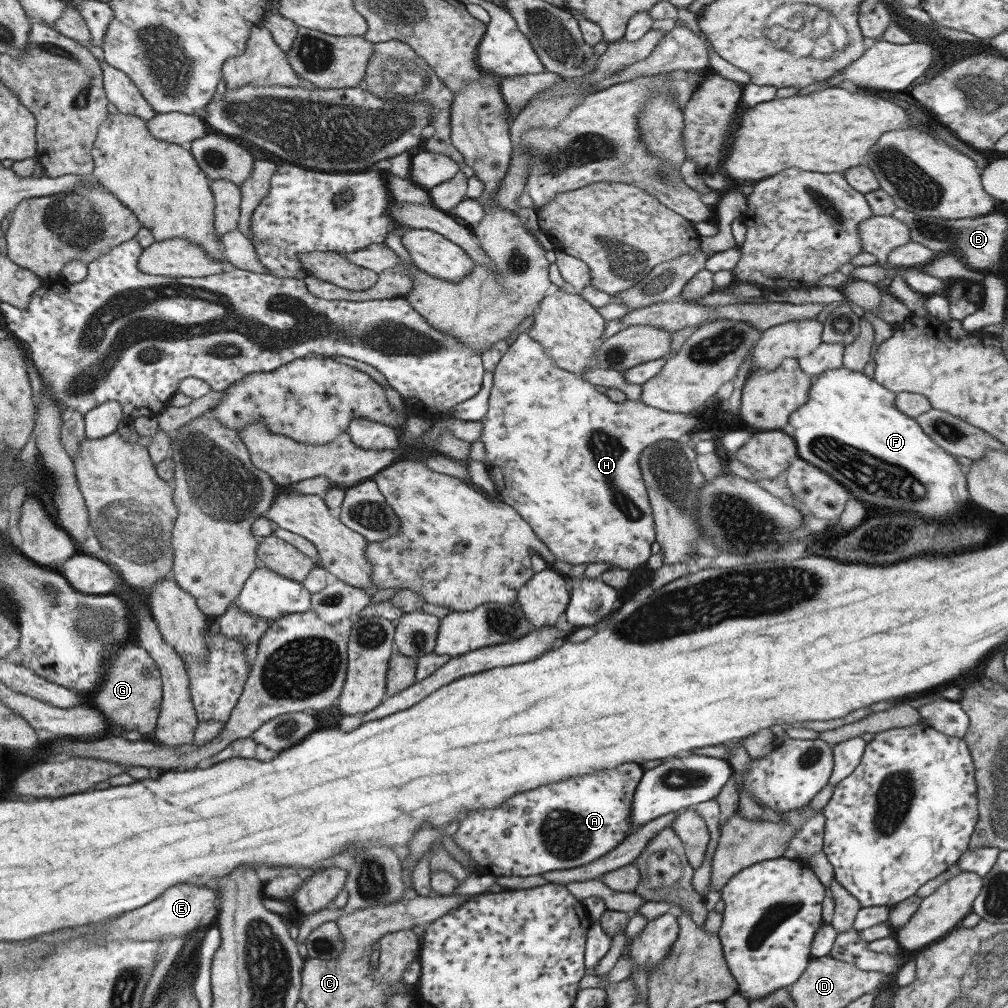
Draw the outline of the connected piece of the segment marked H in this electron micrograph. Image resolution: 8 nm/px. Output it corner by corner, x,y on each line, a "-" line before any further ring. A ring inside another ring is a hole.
526,332
520,333
507,347
504,355
498,360
492,370
492,386
488,396
487,412
480,418
481,435
479,444
482,446
481,461
484,464
488,476
493,482
493,488
498,501
517,511
517,514
530,526
533,534
547,547
555,561
565,562
569,565
579,564
611,564
612,567
632,571
637,564
648,561
651,554
649,545
655,541
654,522
648,502
645,484
639,473
639,456
641,452
657,442
657,440
678,441
681,436
691,434
693,428
701,424
701,415
708,406
716,406
719,399
711,397
703,406
689,411
687,414
672,413
659,410
643,404
641,401
625,399
623,402
613,402
608,396
595,390
594,385
585,382
579,374
567,372
559,368
542,349
542,346
534,341

